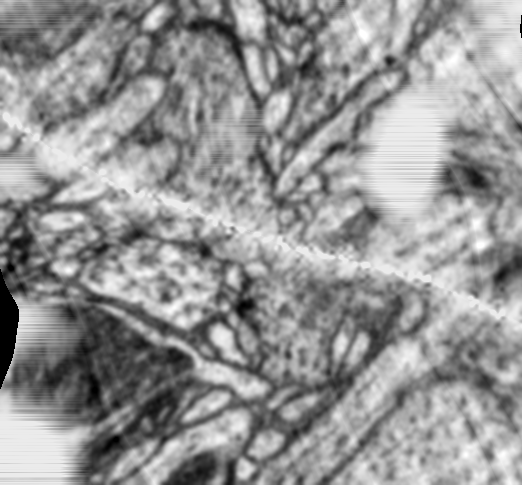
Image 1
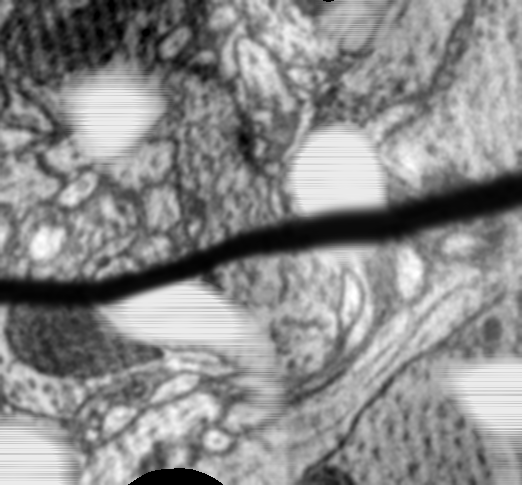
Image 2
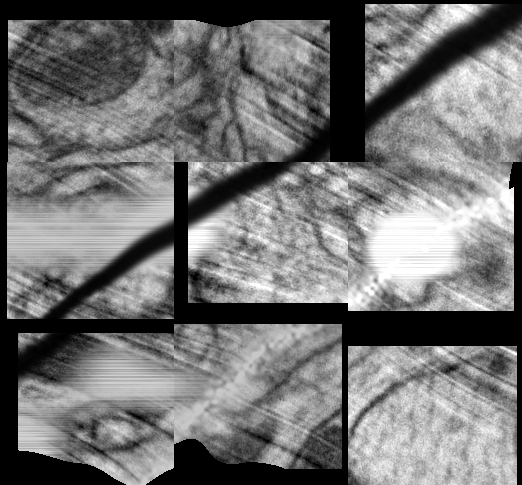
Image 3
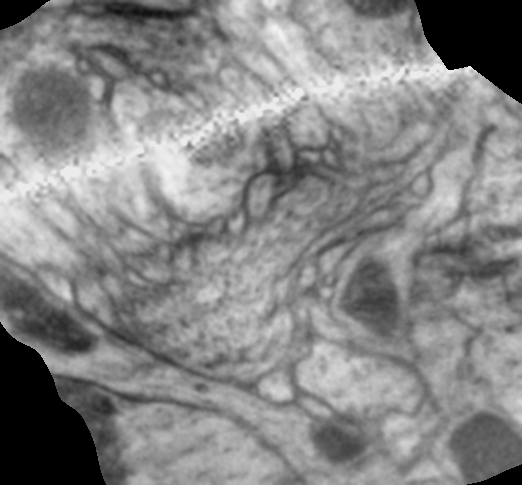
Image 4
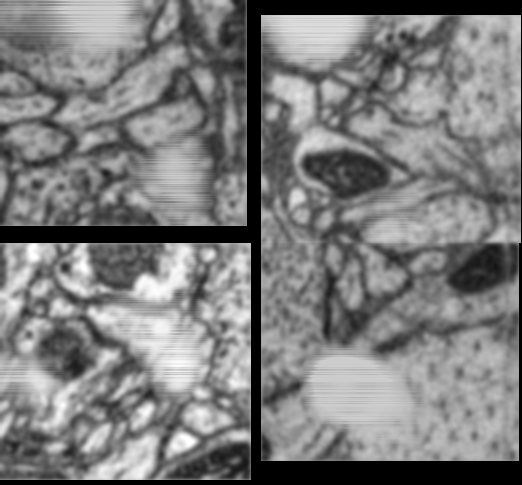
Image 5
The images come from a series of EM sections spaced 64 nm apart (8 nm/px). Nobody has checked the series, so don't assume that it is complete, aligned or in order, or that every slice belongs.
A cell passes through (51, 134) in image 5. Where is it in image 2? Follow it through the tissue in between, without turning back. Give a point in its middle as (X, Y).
(21, 178)

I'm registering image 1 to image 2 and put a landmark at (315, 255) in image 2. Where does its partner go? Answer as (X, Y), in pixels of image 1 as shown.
(327, 307)

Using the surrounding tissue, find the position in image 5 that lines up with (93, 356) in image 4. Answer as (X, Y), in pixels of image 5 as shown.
(275, 443)

